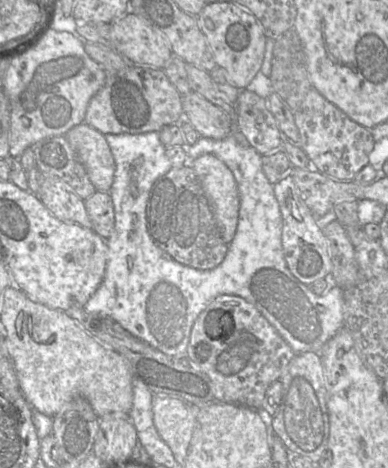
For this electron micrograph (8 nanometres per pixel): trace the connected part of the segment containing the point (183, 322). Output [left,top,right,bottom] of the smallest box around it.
[83,130,344,356]

